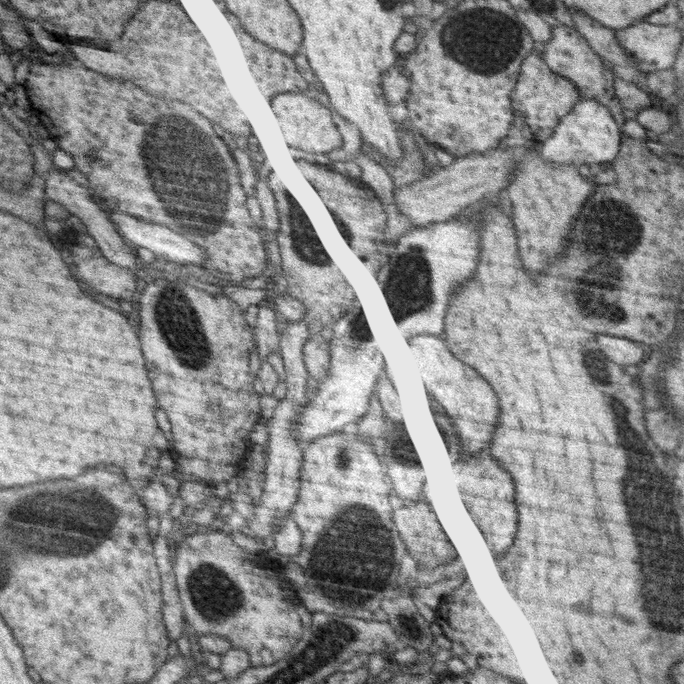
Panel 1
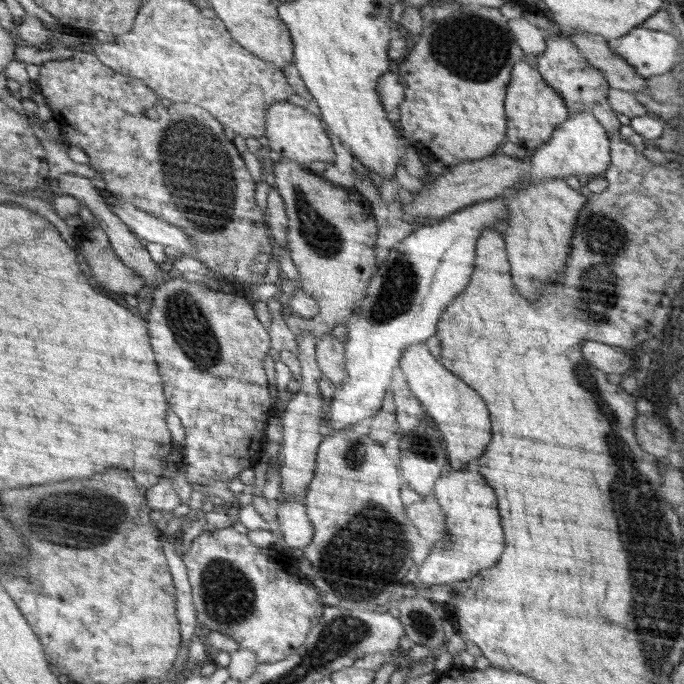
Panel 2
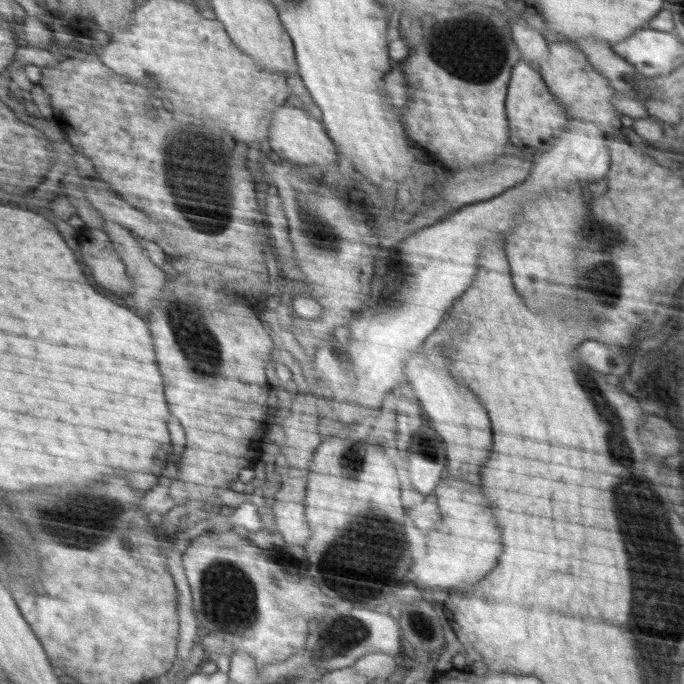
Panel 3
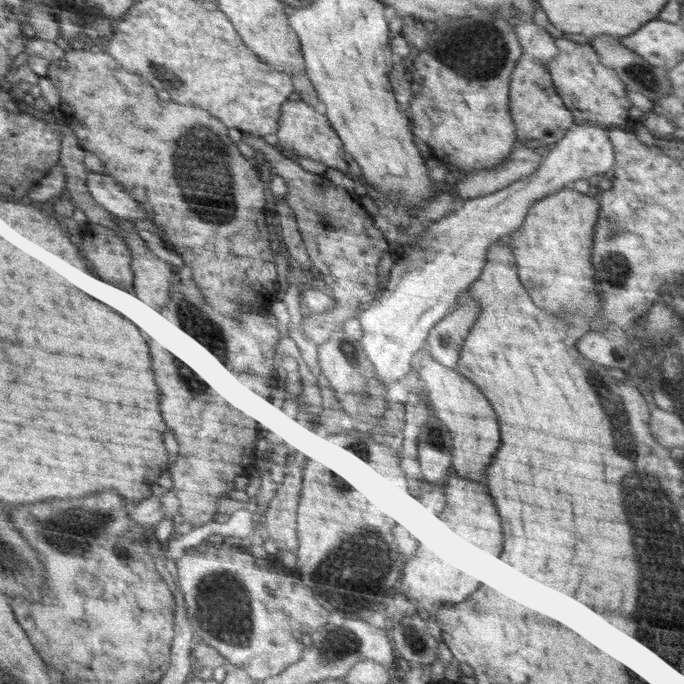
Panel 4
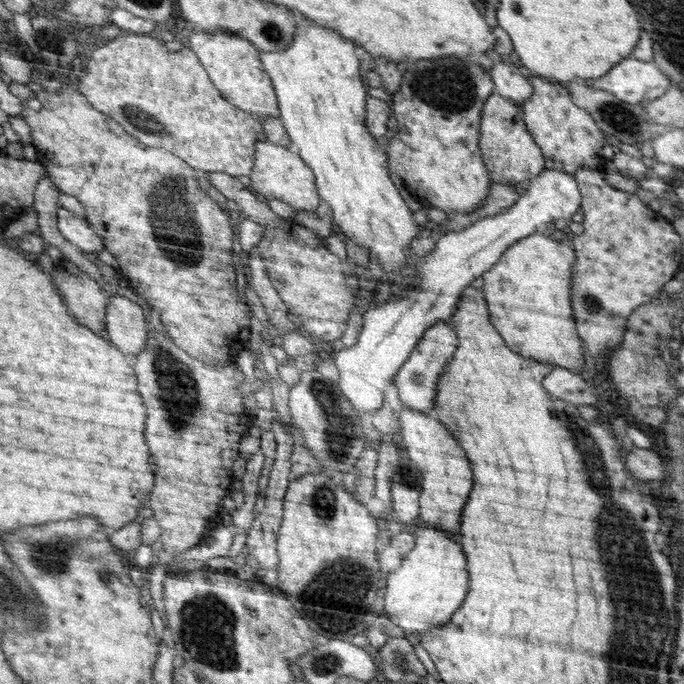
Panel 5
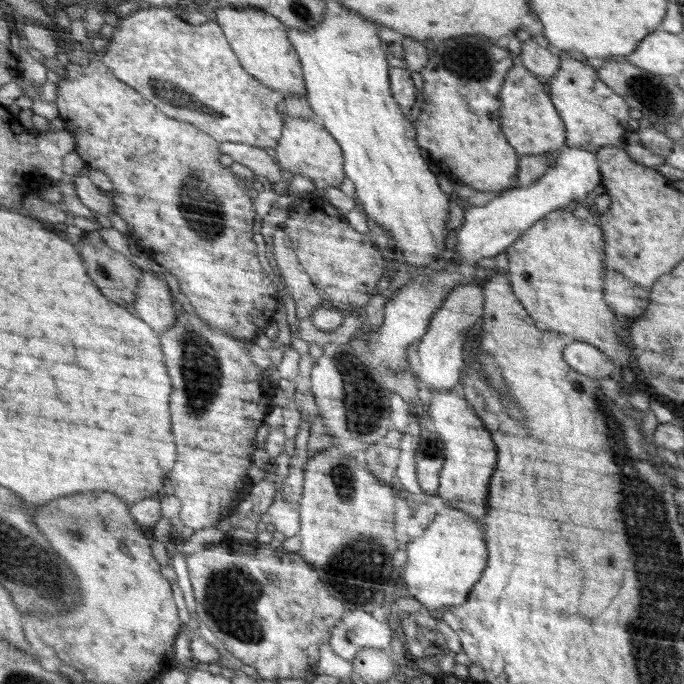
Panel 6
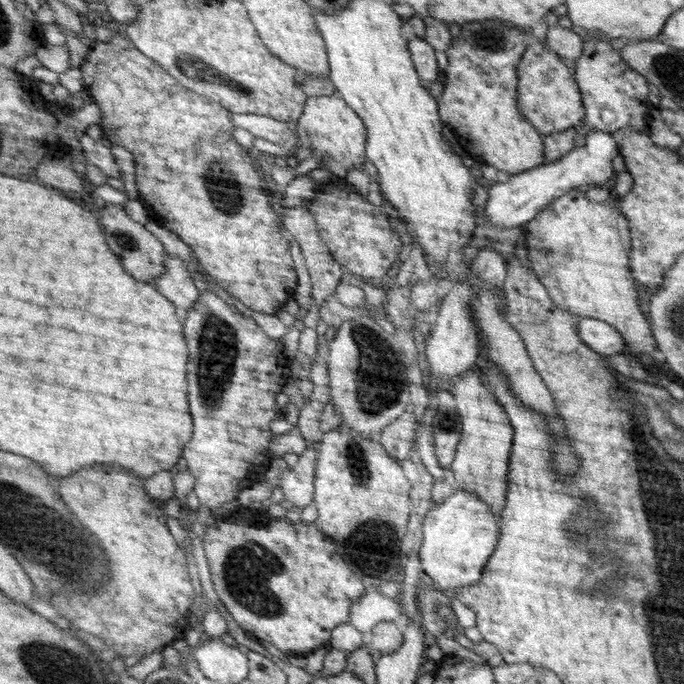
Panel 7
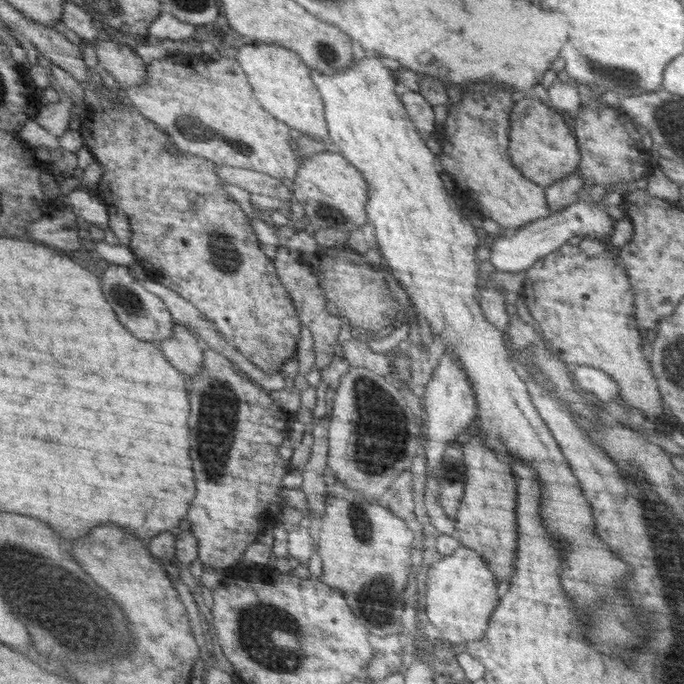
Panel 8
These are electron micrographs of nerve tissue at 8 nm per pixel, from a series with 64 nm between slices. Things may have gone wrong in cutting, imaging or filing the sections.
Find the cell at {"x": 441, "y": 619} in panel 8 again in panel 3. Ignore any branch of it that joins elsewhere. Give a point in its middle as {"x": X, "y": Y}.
{"x": 467, "y": 546}

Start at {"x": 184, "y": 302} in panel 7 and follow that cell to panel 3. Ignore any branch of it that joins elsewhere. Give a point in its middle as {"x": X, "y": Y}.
{"x": 150, "y": 281}

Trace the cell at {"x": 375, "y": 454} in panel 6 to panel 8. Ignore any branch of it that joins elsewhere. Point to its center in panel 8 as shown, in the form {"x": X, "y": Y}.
{"x": 399, "y": 499}

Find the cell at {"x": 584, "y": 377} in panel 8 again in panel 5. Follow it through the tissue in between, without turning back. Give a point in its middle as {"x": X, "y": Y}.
{"x": 562, "y": 384}

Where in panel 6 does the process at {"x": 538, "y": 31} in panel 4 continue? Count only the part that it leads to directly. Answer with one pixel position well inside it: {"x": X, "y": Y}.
{"x": 536, "y": 59}

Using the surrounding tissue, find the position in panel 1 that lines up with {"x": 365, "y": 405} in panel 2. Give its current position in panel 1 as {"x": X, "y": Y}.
{"x": 352, "y": 412}

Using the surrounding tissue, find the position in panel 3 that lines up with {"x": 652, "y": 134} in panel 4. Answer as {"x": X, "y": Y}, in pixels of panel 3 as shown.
{"x": 646, "y": 144}

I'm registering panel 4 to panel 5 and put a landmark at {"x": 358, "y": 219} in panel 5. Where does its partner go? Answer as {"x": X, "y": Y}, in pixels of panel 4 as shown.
{"x": 386, "y": 184}

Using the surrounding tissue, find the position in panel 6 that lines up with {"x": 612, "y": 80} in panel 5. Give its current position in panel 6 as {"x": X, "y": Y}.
{"x": 636, "y": 51}

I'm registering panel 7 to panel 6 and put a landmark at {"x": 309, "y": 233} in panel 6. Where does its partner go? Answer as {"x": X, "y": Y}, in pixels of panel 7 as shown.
{"x": 328, "y": 205}

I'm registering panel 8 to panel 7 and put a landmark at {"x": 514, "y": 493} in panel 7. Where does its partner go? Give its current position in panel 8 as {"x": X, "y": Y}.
{"x": 518, "y": 542}

